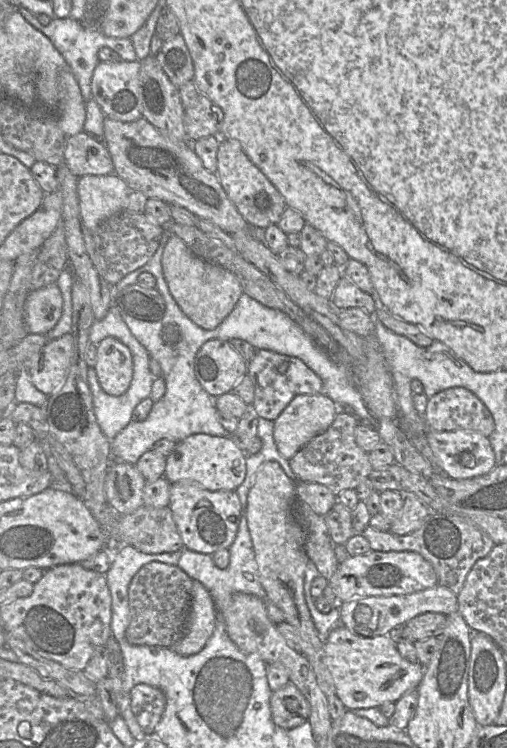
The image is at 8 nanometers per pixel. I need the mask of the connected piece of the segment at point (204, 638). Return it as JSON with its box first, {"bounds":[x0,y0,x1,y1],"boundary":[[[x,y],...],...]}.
{"bounds":[172,580,217,656],"boundary":[[[193,580],[187,629],[172,649],[181,656],[197,654],[212,636],[216,622],[217,609],[212,596],[202,583]]]}

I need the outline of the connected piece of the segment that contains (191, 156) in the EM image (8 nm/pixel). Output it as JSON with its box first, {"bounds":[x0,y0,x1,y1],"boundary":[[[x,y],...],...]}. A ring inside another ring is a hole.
{"bounds":[102,117,250,234],"boundary":[[[106,117],[102,141],[111,155],[113,173],[120,176],[131,191],[139,191],[147,198],[157,198],[167,204],[181,206],[228,234],[250,227],[227,196],[217,174],[204,167],[190,142],[176,143],[170,140],[144,117],[132,122]]]}

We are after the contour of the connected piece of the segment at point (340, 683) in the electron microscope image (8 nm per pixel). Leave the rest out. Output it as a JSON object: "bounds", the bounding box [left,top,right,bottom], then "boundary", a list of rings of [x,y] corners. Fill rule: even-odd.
{"bounds":[324,625,426,710],"boundary":[[[344,625],[334,628],[324,641],[324,663],[333,678],[339,699],[349,710],[380,707],[386,702],[395,703],[405,693],[417,689],[426,667],[403,658],[397,644],[388,635],[363,637],[353,634]]]}

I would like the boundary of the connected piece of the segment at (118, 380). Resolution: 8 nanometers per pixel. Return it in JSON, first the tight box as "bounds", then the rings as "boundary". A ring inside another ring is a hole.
{"bounds":[96,337,133,395],"boundary":[[[114,337],[97,344],[96,375],[101,388],[109,395],[123,395],[132,382],[133,360],[129,348]]]}

